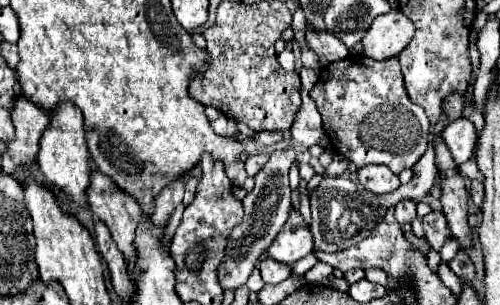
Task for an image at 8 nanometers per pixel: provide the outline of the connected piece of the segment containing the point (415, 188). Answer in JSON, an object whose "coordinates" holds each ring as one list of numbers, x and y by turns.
{"coordinates":[[429,142,427,152,413,166,411,182,399,186,395,192,389,192,389,194,377,196,377,194,371,194,371,192,359,188,349,178,325,176,321,180,321,184,309,196,309,200,311,200,311,234,315,238,315,250,331,254,331,252,345,250,345,248,365,240,367,236,371,236,371,232,377,228,377,224,383,220,385,212,391,206,395,206,397,202,401,202,405,198,419,202,431,190,431,186,435,184,435,178,437,178,437,168,435,168,435,152,433,152,431,142]]}

